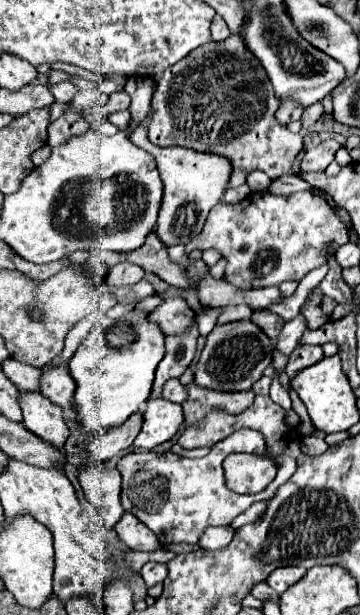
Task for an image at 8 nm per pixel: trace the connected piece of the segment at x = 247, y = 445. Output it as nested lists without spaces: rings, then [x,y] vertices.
[[[237,430],[225,440],[217,442],[211,452],[203,458],[189,460],[181,458],[173,452],[155,454],[153,460],[141,454],[127,454],[119,460],[117,470],[123,476],[123,490],[121,490],[121,504],[125,512],[137,516],[153,534],[159,538],[161,544],[197,544],[205,528],[209,526],[229,526],[235,516],[245,512],[251,504],[259,500],[269,500],[275,496],[277,488],[283,486],[295,474],[295,460],[287,456],[277,458],[277,476],[261,494],[255,496],[241,496],[227,488],[225,474],[223,474],[223,460],[231,452],[253,452],[261,454],[265,450],[265,440],[255,430]]]

